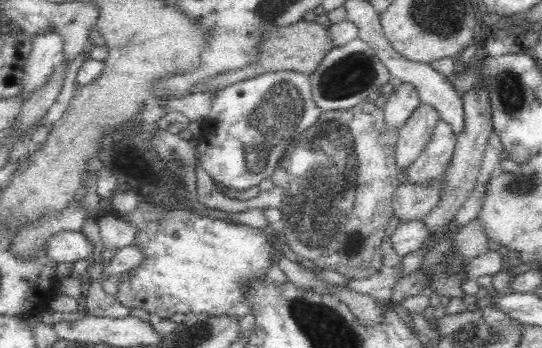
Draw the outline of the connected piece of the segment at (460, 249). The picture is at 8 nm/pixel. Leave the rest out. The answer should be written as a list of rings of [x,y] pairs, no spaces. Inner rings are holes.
[[[471,220],[451,238],[454,254],[461,256],[464,261],[486,254],[492,248],[488,242],[484,227],[479,220]]]

